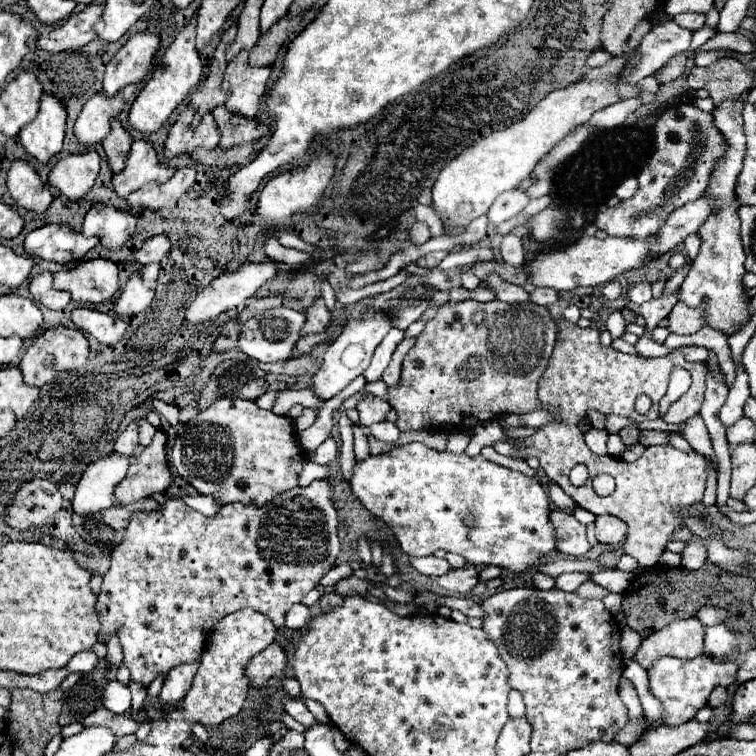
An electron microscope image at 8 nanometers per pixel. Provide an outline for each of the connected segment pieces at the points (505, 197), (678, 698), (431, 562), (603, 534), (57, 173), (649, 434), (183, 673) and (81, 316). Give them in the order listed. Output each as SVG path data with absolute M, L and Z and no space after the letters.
M508 190L508 192L502 192L494 200L494 204L492 204L490 212L488 212L488 218L490 218L490 222L494 226L498 226L498 224L518 216L526 208L528 202L530 202L530 198L528 198L526 190Z
M698 656L694 660L678 660L678 658L662 658L654 668L650 668L650 690L658 696L666 708L664 724L680 726L694 718L694 714L708 702L708 696L714 686L730 686L734 684L734 672L738 670L736 662L714 662L710 656Z
M424 556L424 558L410 558L410 564L420 572L420 574L426 574L426 576L442 576L450 570L450 564L448 560L442 560L442 558L436 558L436 556Z
M596 516L596 540L610 546L620 546L626 538L626 524L616 516Z
M90 150L60 158L48 176L48 184L56 188L66 200L80 200L94 184L100 170L100 156Z
M644 430L644 432L640 434L640 442L642 442L644 446L652 446L652 444L668 444L670 438L658 438L658 432L654 432L654 430Z
M182 664L178 668L172 668L164 678L160 702L164 706L178 706L184 700L186 692L190 690L196 670L198 670L198 664Z
M76 308L72 310L72 322L76 328L88 332L94 336L100 344L108 346L108 338L122 338L126 332L126 322L120 318L112 318L104 312L98 310L88 310L88 308Z

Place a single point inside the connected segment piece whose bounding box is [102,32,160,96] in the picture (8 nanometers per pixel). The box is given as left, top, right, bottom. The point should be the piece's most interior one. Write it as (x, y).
(135, 59)

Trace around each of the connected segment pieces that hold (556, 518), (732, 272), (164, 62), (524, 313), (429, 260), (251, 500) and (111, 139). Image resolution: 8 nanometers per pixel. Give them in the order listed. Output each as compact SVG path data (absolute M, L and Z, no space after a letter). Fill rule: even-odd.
M552 510L550 520L558 536L558 552L570 556L584 556L592 548L586 538L586 526L580 524L570 512Z
M734 100L734 102L724 102L722 106L716 106L712 112L714 122L718 124L718 130L722 130L722 134L726 136L726 142L728 142L728 152L718 162L718 168L714 168L714 178L710 178L710 186L706 192L708 196L718 198L718 202L716 202L718 210L700 228L700 236L702 236L700 254L694 260L688 276L684 278L684 282L678 290L678 302L684 302L686 306L692 306L692 308L696 308L696 306L702 308L708 326L724 336L732 336L732 334L740 332L750 322L750 300L752 300L748 296L748 290L742 284L744 250L742 250L740 232L738 232L738 228L740 228L740 220L736 214L738 204L734 204L734 182L736 182L738 172L742 170L742 160L746 154L742 108L744 108L744 104L740 100Z
M192 18L192 22L182 28L182 32L176 36L176 40L170 44L170 48L164 52L160 64L156 66L152 78L146 82L146 86L142 88L142 92L138 94L138 98L134 100L128 120L130 124L136 128L136 132L150 136L154 132L158 132L166 120L170 118L170 114L196 90L196 86L200 84L202 78L202 56L196 50L196 32L194 32L194 24L196 18Z
M464 300L458 302L456 306L440 306L438 314L426 324L426 328L422 330L422 334L416 338L414 348L406 354L404 364L402 364L402 376L400 376L400 388L388 388L390 396L388 402L390 406L398 412L398 422L396 426L404 432L404 430L430 430L440 429L440 424L454 424L456 428L466 429L473 428L478 423L466 423L466 420L476 420L476 422L486 422L494 416L500 414L524 414L524 412L532 412L538 410L538 396L536 396L536 386L538 380L542 376L542 372L548 366L548 358L552 354L554 348L554 340L556 340L556 324L548 312L546 306L538 306L534 302L522 302L522 304L508 304L508 302L500 302L500 300L492 300L492 302L476 302L476 300Z
M430 252L430 254L422 256L416 264L418 264L418 266L424 266L424 268L434 268L434 266L440 264L440 260L442 260L444 256L446 256L446 252Z
M222 398L214 402L210 408L202 410L188 424L180 424L178 438L170 452L170 460L174 464L174 470L188 484L192 484L200 494L214 496L218 506L242 502L242 504L254 504L256 508L268 504L280 492L298 486L298 474L306 464L302 446L298 444L294 420L288 416L278 416L272 410L262 410L258 408L256 402L242 398Z
M114 118L110 136L106 136L102 140L102 148L106 152L106 160L108 160L108 166L110 166L112 174L118 174L118 172L124 170L130 144L132 144L132 136L124 130L122 122L118 118Z

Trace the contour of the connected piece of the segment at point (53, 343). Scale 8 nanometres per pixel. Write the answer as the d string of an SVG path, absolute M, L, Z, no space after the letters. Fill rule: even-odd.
M56 326L56 328L46 330L44 334L36 336L34 344L26 350L26 354L20 362L20 370L22 370L24 382L28 386L42 388L44 384L52 382L60 372L82 368L82 366L88 364L88 360L90 360L90 348L88 348L88 340L86 340L84 332L80 332L76 328Z

